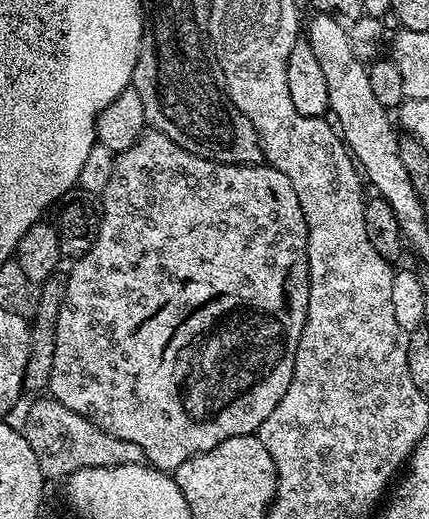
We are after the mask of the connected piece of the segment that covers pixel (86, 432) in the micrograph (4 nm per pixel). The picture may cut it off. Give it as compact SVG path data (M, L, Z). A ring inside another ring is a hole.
M50 395L32 400L27 426L21 432L27 438L29 447L33 447L33 455L37 455L37 463L47 479L66 479L85 467L137 465L143 461L143 449L137 447L137 443L109 435L89 419L77 415L77 411L69 411L65 403Z

